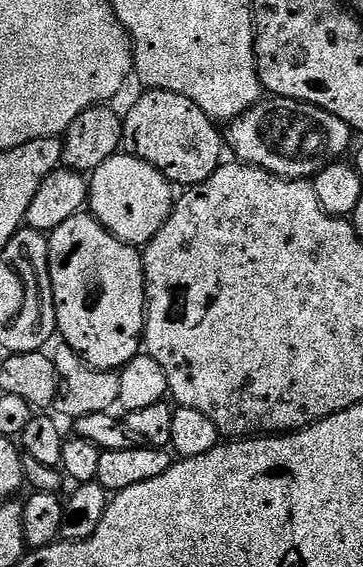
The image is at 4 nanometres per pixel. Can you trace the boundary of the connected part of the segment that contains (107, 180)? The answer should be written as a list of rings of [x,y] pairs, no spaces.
[[[115,154],[99,166],[88,180],[88,208],[94,219],[101,222],[113,236],[120,238],[125,244],[145,246],[160,230],[163,222],[170,217],[176,199],[175,189],[170,181],[160,174],[148,162],[129,154]]]

